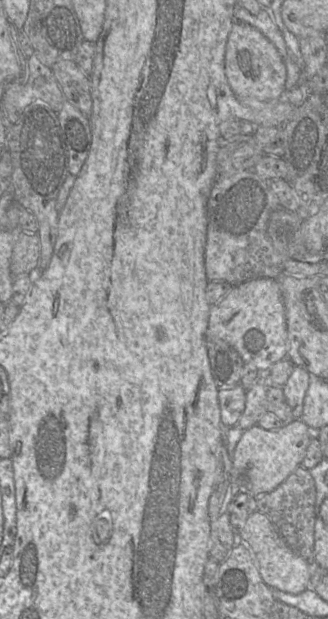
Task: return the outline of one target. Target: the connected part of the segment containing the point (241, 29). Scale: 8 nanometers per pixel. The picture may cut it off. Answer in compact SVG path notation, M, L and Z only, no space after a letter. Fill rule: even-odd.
M235 21L226 43L225 75L239 98L266 102L279 99L286 90L287 71L283 57L262 32L248 23Z

